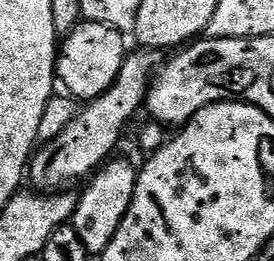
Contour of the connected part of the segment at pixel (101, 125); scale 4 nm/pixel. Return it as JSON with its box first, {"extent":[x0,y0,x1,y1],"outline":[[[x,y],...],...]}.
{"extent":[27,48,159,195],"outline":[[[138,48],[136,52],[130,52],[126,56],[122,70],[108,91],[97,100],[88,102],[76,114],[74,120],[67,124],[61,135],[44,142],[34,152],[27,170],[28,180],[33,180],[34,190],[46,195],[68,190],[73,187],[69,185],[75,184],[76,181],[84,182],[90,174],[114,156],[113,148],[120,143],[125,124],[136,115],[137,108],[140,110],[145,104],[145,96],[149,94],[149,83],[159,65],[156,52],[143,48]]]}

